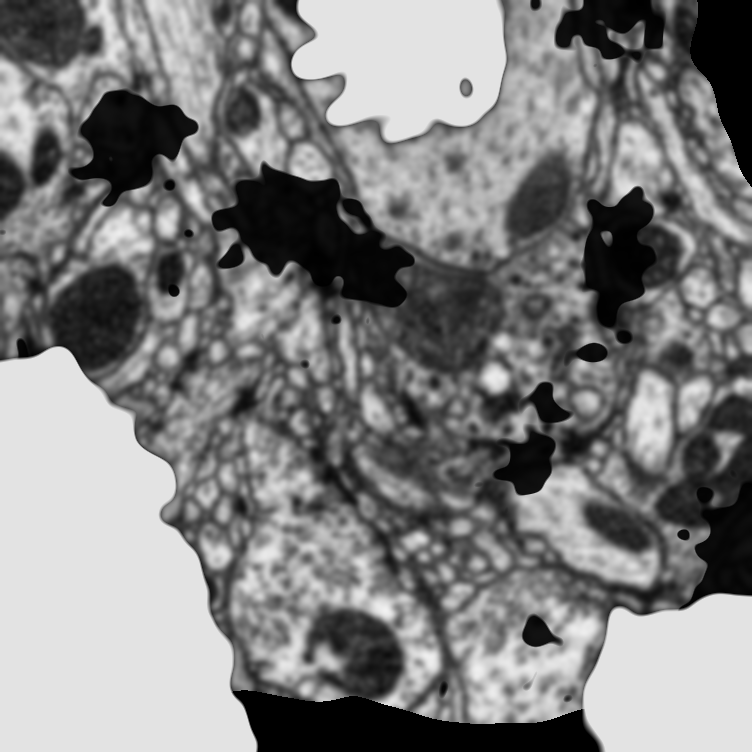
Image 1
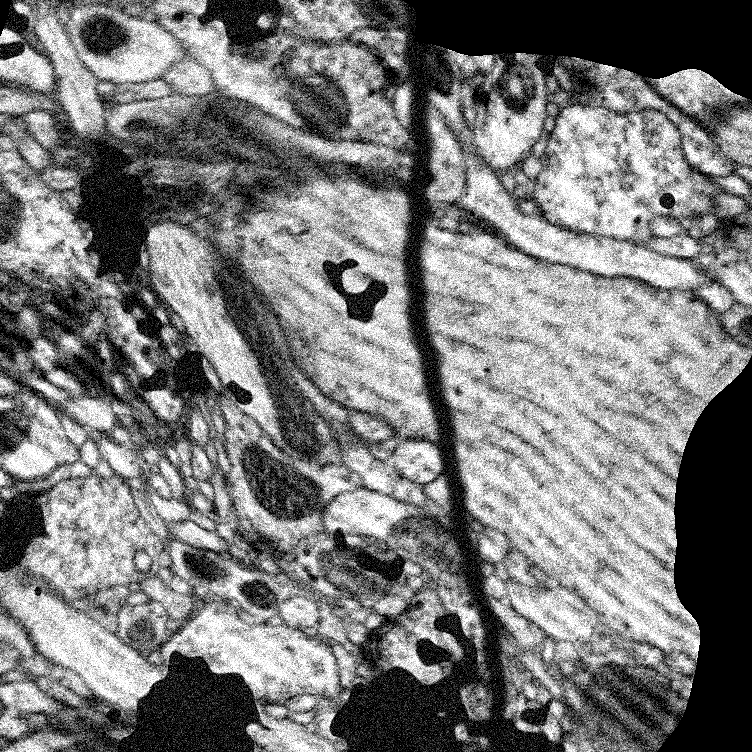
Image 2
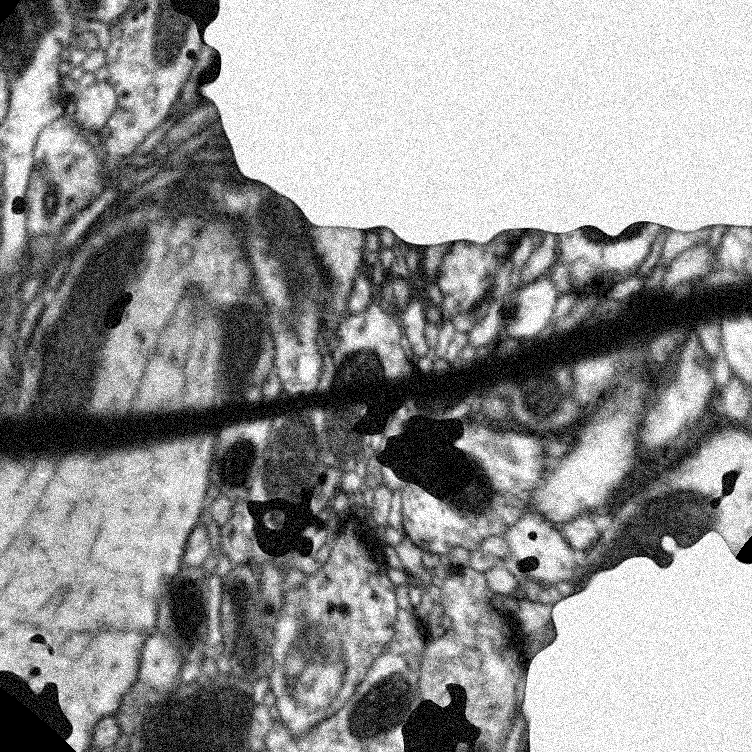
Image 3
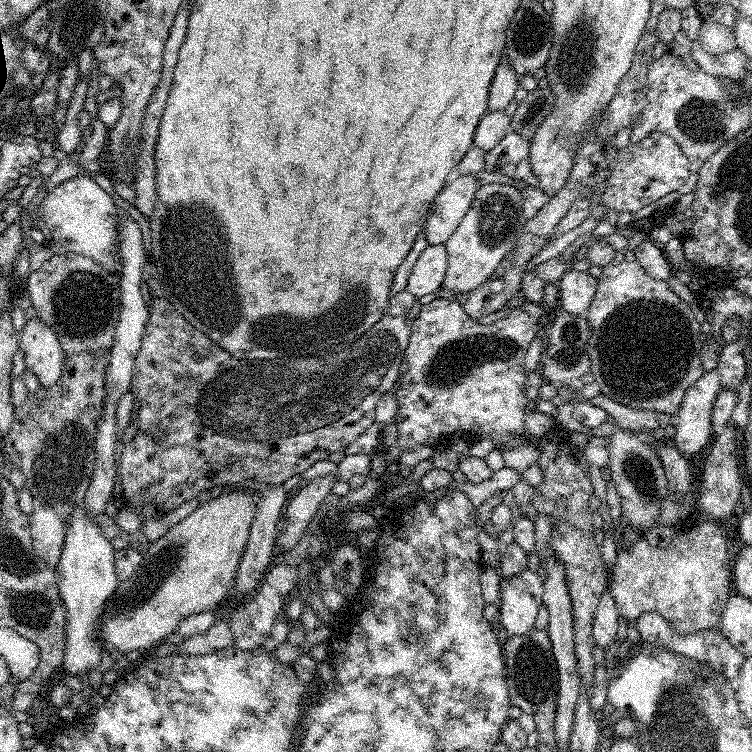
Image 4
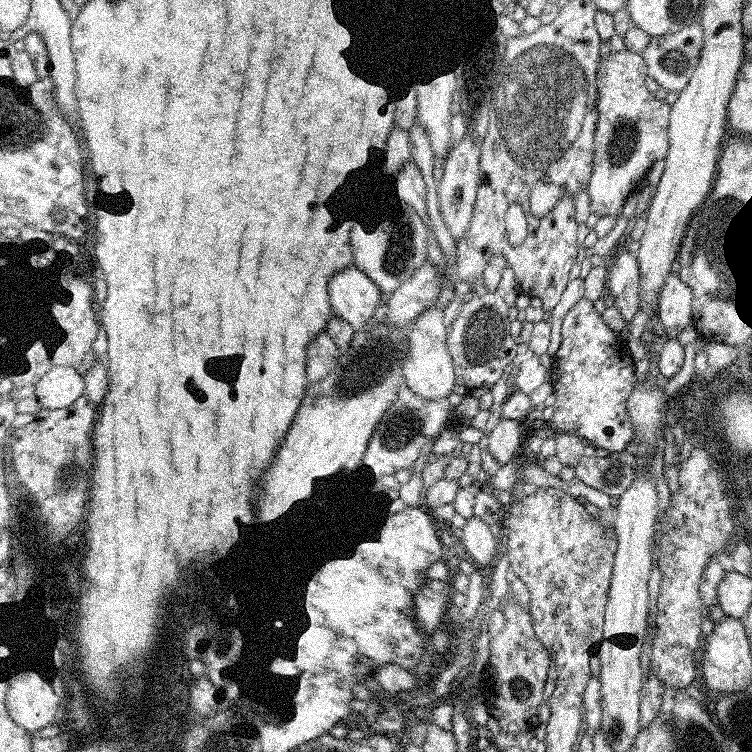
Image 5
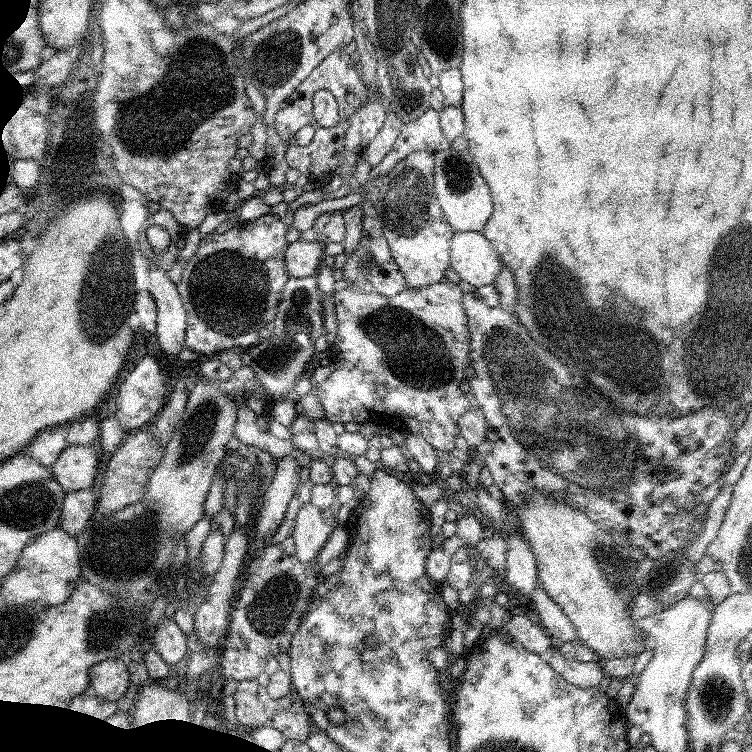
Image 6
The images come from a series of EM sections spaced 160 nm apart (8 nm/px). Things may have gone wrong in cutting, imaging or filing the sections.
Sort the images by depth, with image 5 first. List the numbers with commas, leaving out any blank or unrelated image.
5, 2, 3, 6, 4, 1

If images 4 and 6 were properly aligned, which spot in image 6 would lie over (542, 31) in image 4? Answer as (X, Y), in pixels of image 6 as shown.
(432, 0)

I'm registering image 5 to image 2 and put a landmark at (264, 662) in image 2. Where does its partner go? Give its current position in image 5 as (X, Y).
(590, 363)

